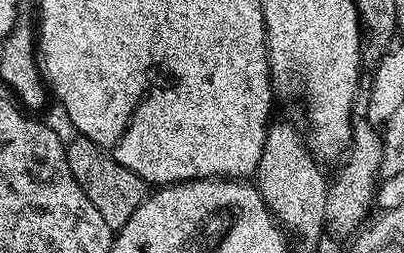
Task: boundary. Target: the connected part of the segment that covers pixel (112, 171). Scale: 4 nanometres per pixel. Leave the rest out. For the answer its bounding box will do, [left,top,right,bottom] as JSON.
[65,135,148,230]

